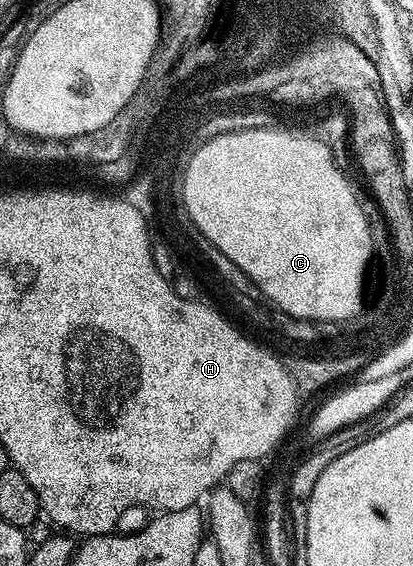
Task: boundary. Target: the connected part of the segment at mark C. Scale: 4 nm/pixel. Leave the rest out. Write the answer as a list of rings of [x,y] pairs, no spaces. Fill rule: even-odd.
[[[267,128],[264,130],[231,130],[229,132],[220,132],[215,138],[210,139],[202,147],[195,149],[194,154],[190,158],[186,172],[182,178],[182,203],[185,206],[187,215],[191,217],[193,222],[193,229],[203,234],[207,241],[211,242],[216,248],[228,256],[228,259],[232,260],[236,267],[242,269],[244,273],[258,286],[259,292],[263,299],[275,302],[279,306],[278,310],[283,314],[289,314],[293,318],[305,318],[310,319],[314,322],[335,322],[341,316],[341,314],[350,314],[350,311],[358,304],[358,291],[359,291],[359,278],[362,278],[362,262],[366,262],[366,228],[365,223],[362,221],[362,215],[359,213],[358,206],[354,204],[355,200],[358,199],[359,195],[356,190],[350,187],[348,179],[342,175],[342,166],[334,160],[332,152],[330,151],[329,145],[325,141],[322,142],[318,138],[313,138],[310,134],[297,134],[294,130],[278,130],[279,128]]]

